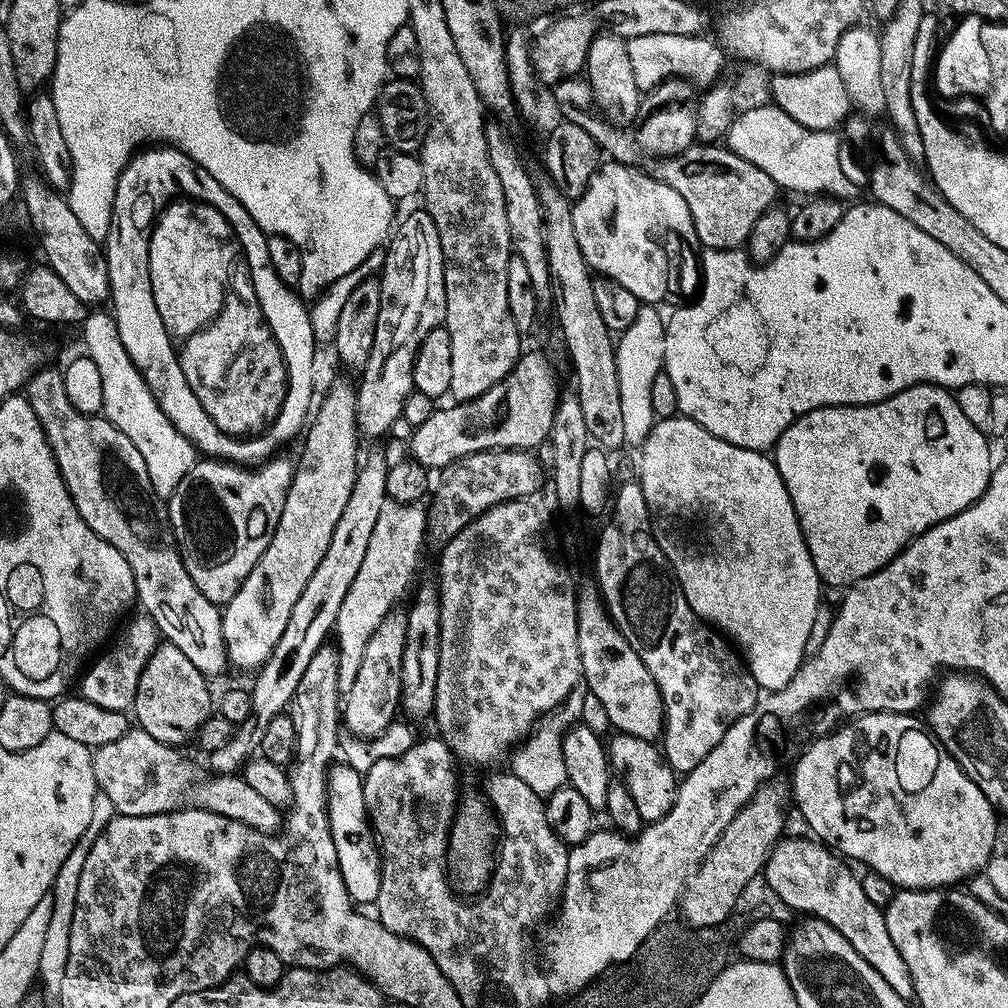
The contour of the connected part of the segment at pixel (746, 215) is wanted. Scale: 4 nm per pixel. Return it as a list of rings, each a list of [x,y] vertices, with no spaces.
[[[697,142],[681,156],[669,156],[659,164],[658,179],[670,190],[678,190],[686,206],[690,206],[696,240],[714,252],[743,249],[758,220],[777,207],[776,199],[782,196],[782,190],[766,170],[758,170],[758,166],[746,158],[738,158],[726,146]]]

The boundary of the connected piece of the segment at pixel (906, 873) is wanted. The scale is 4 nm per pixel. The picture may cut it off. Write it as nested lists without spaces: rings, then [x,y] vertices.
[[[864,714],[855,721],[856,729],[852,732],[852,737],[845,744],[824,744],[828,742],[816,742],[812,749],[801,758],[796,764],[796,777],[792,780],[792,788],[796,791],[796,804],[800,807],[800,812],[804,815],[804,820],[808,823],[808,828],[813,837],[821,844],[827,844],[833,850],[840,850],[844,844],[843,855],[849,861],[857,860],[860,864],[865,864],[868,868],[873,868],[884,880],[889,880],[900,890],[927,890],[930,888],[955,889],[963,882],[971,881],[972,877],[978,875],[987,864],[992,861],[994,853],[997,851],[996,839],[1000,836],[1000,828],[996,825],[998,813],[993,808],[991,802],[986,798],[984,791],[978,787],[971,778],[958,766],[958,762],[953,756],[946,752],[940,741],[932,735],[927,727],[916,721],[915,715],[897,716],[895,714]]]

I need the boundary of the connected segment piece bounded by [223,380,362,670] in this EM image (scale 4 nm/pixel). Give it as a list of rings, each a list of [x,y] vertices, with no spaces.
[[[340,380],[325,394],[321,404],[319,401],[318,411],[303,437],[304,453],[295,465],[277,533],[237,596],[223,609],[224,641],[233,669],[259,670],[267,663],[289,625],[294,606],[326,557],[334,530],[350,503],[362,463],[357,393],[353,381],[351,384]]]

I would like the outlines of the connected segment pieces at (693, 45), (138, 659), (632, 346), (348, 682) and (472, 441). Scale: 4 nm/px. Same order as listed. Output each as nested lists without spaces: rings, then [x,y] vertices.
[[[652,34],[627,41],[641,93],[650,93],[664,81],[672,79],[684,79],[700,88],[711,88],[719,83],[728,58],[717,41],[708,39],[706,36]]]
[[[140,614],[140,617],[124,633],[122,632],[115,637],[111,647],[83,673],[82,679],[79,681],[81,684],[78,692],[86,702],[92,702],[95,706],[102,707],[103,710],[128,714],[135,709],[135,696],[138,694],[138,686],[142,681],[143,671],[146,670],[151,656],[161,645],[162,637],[156,628],[156,623],[147,614]]]
[[[643,305],[628,331],[621,333],[617,343],[616,361],[621,387],[622,415],[625,422],[626,446],[633,450],[642,448],[657,423],[652,401],[652,389],[658,376],[663,373],[667,323],[665,317],[653,305]]]
[[[388,502],[382,510],[378,526],[374,529],[374,536],[370,539],[366,560],[354,579],[350,592],[342,604],[341,613],[338,614],[334,644],[340,654],[340,690],[348,693],[358,678],[358,670],[362,670],[362,657],[366,655],[366,646],[370,646],[370,638],[382,626],[382,622],[397,611],[396,603],[408,592],[412,579],[416,576],[416,567],[420,564],[420,551],[425,551],[425,536],[427,534],[428,514],[423,503],[419,504],[393,504]]]
[[[540,352],[521,355],[514,371],[509,374],[498,386],[494,386],[478,400],[466,400],[453,403],[453,408],[444,408],[436,412],[412,436],[411,459],[423,468],[429,470],[443,470],[450,467],[453,461],[476,455],[479,452],[537,450],[549,443],[552,438],[552,426],[556,417],[556,408],[562,399],[560,384],[556,381],[556,372],[552,364]]]

